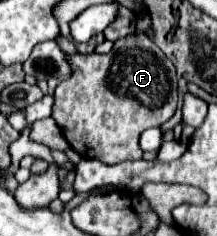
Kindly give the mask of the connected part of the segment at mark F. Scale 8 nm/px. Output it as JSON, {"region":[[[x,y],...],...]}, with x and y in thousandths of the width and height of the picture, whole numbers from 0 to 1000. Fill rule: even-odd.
{"region":[[[664,136],[544,161],[488,229],[313,229],[332,314],[249,390],[240,500],[378,669],[544,695],[654,669],[636,585],[673,542],[747,534],[811,475],[811,288]]]}

